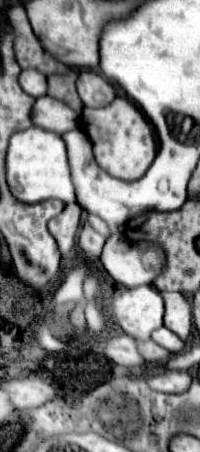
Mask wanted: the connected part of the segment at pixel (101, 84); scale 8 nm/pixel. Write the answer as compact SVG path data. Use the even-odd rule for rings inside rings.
M80 71L76 89L84 107L106 107L116 97L114 87L94 71Z

